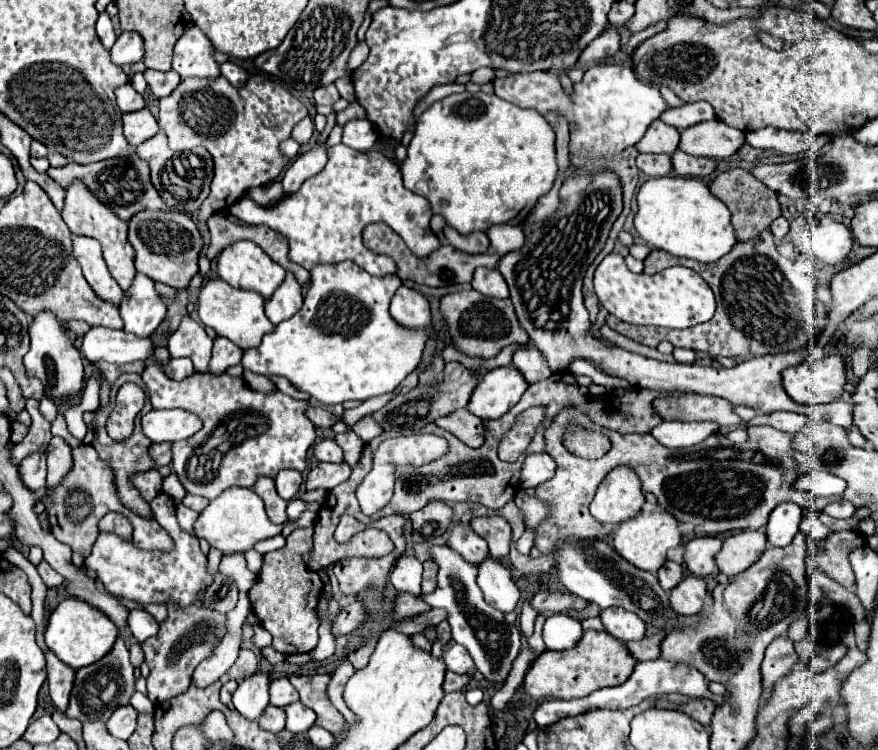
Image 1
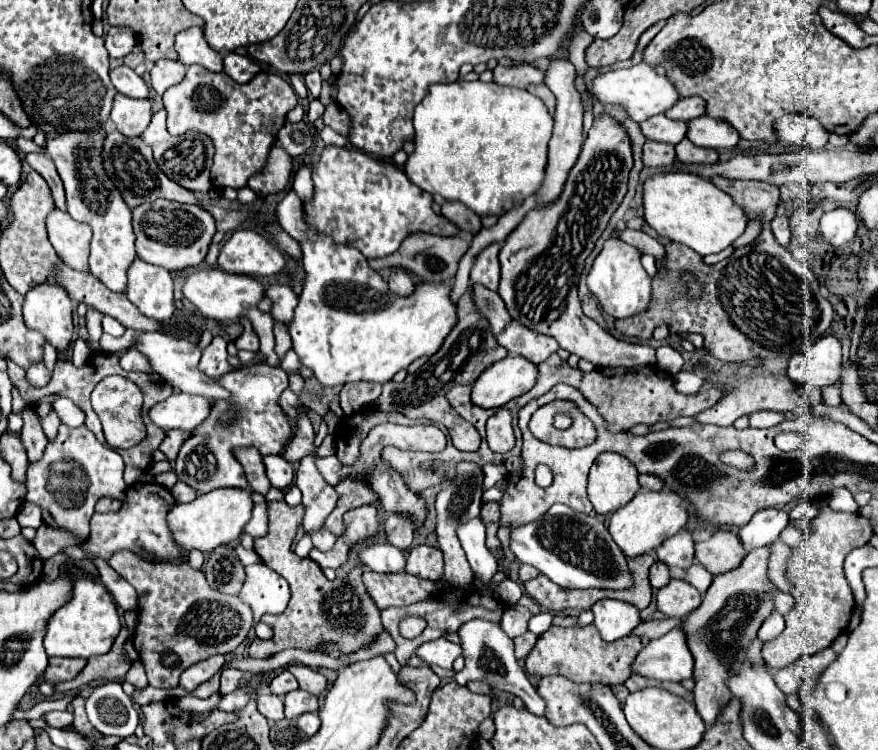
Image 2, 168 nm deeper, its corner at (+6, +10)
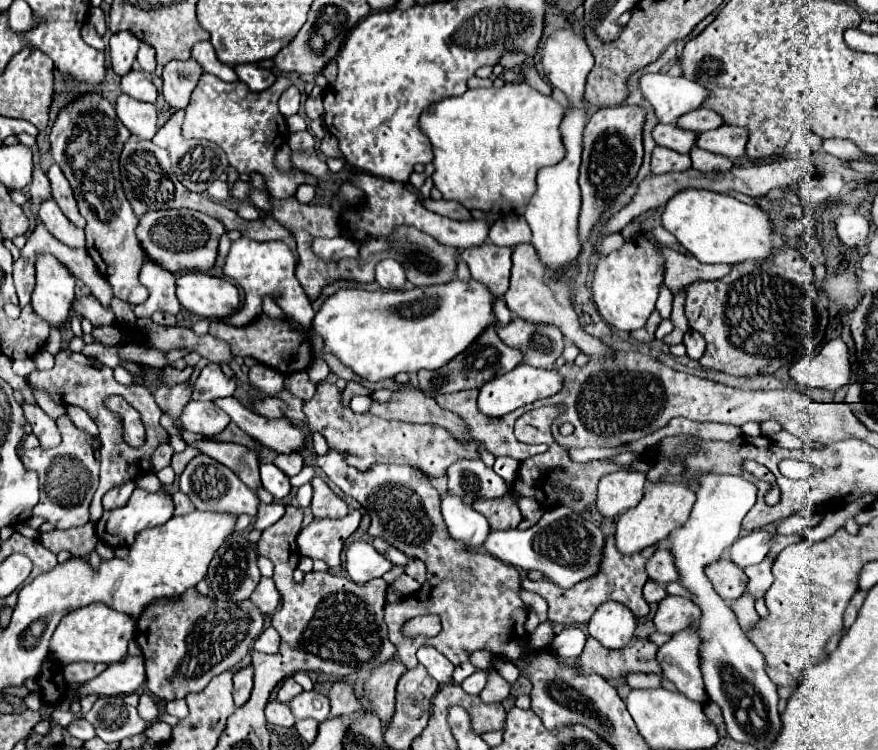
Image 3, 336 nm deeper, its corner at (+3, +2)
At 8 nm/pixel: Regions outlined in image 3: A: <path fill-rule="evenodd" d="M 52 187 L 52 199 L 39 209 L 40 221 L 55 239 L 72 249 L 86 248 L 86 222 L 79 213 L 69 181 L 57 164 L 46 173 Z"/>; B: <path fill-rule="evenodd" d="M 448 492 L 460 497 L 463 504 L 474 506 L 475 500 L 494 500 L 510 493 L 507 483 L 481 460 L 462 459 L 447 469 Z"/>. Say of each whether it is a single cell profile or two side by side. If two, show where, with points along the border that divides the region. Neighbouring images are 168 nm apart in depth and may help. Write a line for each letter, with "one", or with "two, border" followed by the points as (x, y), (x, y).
A: two, border (52, 197), (54, 203), (63, 214), (73, 224), (83, 228)
B: one

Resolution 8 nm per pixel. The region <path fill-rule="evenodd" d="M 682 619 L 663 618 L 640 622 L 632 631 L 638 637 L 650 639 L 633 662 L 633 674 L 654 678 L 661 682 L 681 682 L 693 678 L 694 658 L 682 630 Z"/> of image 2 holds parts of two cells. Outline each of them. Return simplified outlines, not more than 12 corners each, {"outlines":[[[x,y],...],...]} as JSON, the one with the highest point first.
{"outlines":[[[682,619],[640,622],[632,631],[638,637],[657,639]],[[682,624],[651,639],[633,674],[661,682],[693,678]]]}

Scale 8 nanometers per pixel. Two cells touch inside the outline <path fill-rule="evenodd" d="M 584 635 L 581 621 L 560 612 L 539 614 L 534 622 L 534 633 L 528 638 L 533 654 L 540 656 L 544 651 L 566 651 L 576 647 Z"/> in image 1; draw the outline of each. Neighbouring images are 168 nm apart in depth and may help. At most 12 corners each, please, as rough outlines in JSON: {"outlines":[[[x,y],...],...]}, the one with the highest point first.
{"outlines":[[[563,612],[543,625],[547,650],[572,649],[583,635],[581,621]],[[539,614],[534,622],[534,633],[527,639],[531,652],[540,656],[547,651],[543,625],[547,615]]]}

